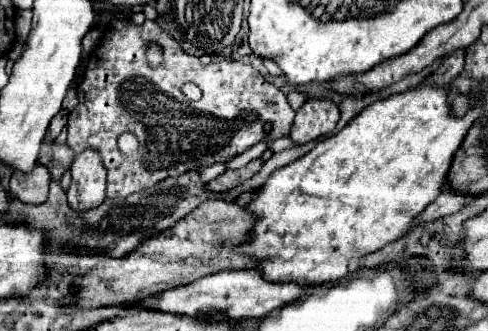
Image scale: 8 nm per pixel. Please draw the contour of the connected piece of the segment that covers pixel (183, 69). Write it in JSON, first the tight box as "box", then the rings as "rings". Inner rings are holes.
{"box":[67,17,295,199],"rings":[[[115,17],[105,31],[101,45],[89,57],[85,75],[81,85],[77,87],[79,105],[67,117],[67,143],[79,155],[87,147],[95,147],[103,163],[107,167],[107,197],[109,199],[123,199],[135,191],[141,191],[165,177],[177,177],[185,171],[207,167],[213,163],[227,163],[229,159],[237,157],[257,141],[265,139],[265,129],[271,125],[269,139],[277,139],[289,135],[295,111],[289,107],[287,97],[269,83],[263,75],[259,75],[253,67],[239,63],[239,61],[217,61],[203,65],[197,57],[187,55],[177,41],[173,41],[155,21],[145,21],[143,25],[135,25],[129,17]],[[147,41],[155,41],[165,49],[165,61],[161,67],[151,69],[145,59]],[[183,83],[195,83],[203,97],[199,101],[189,101],[181,87]],[[121,133],[135,133],[141,143],[141,159],[127,161],[119,149],[115,149],[117,137]]]}

